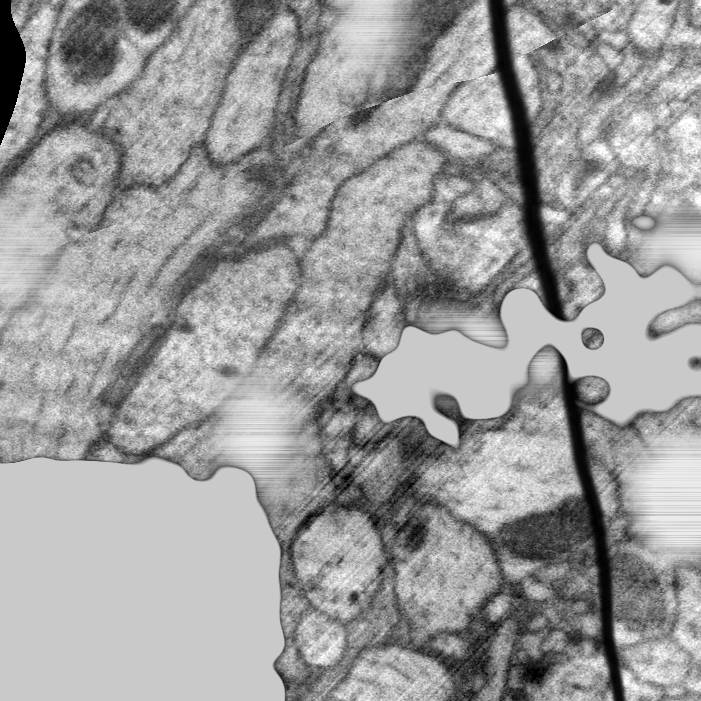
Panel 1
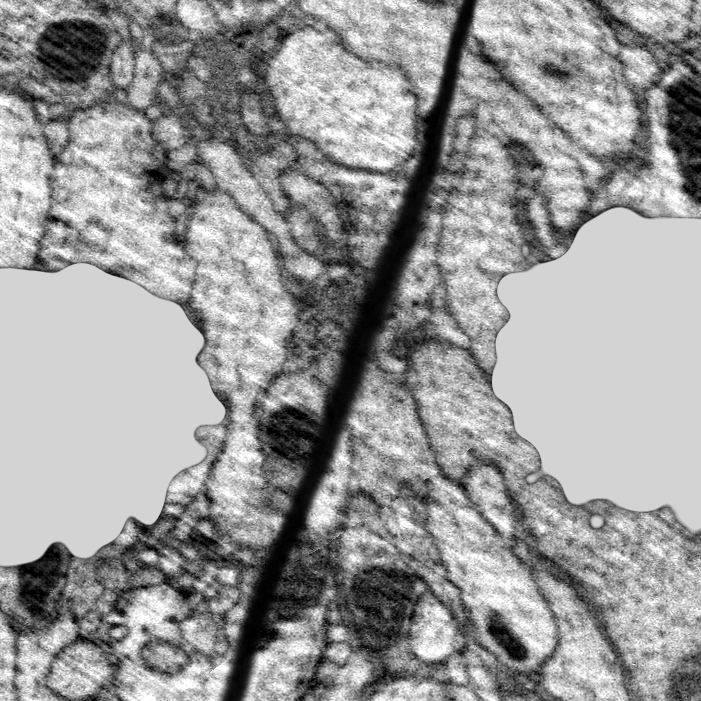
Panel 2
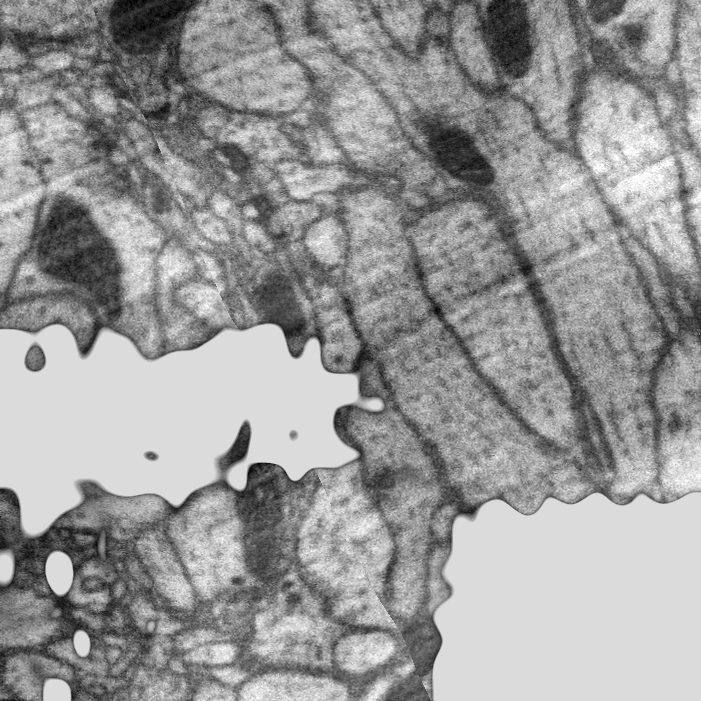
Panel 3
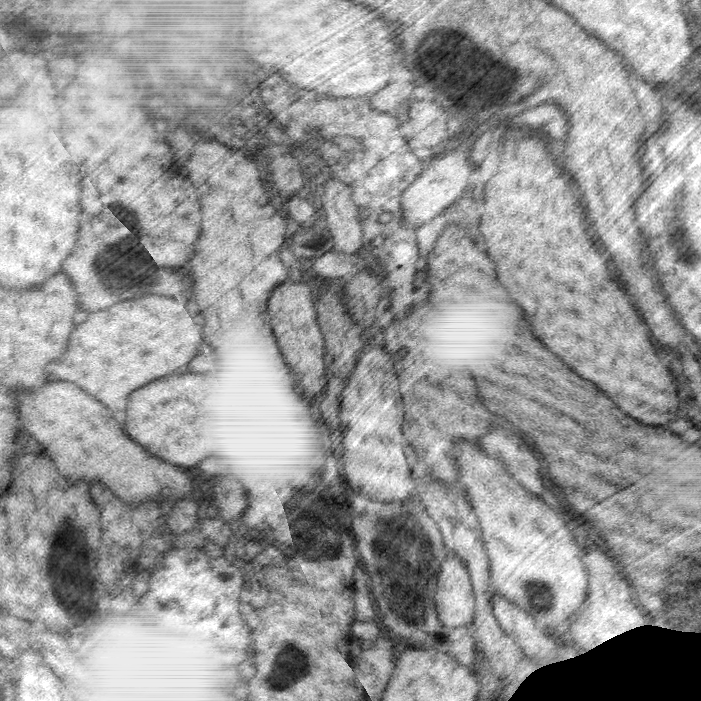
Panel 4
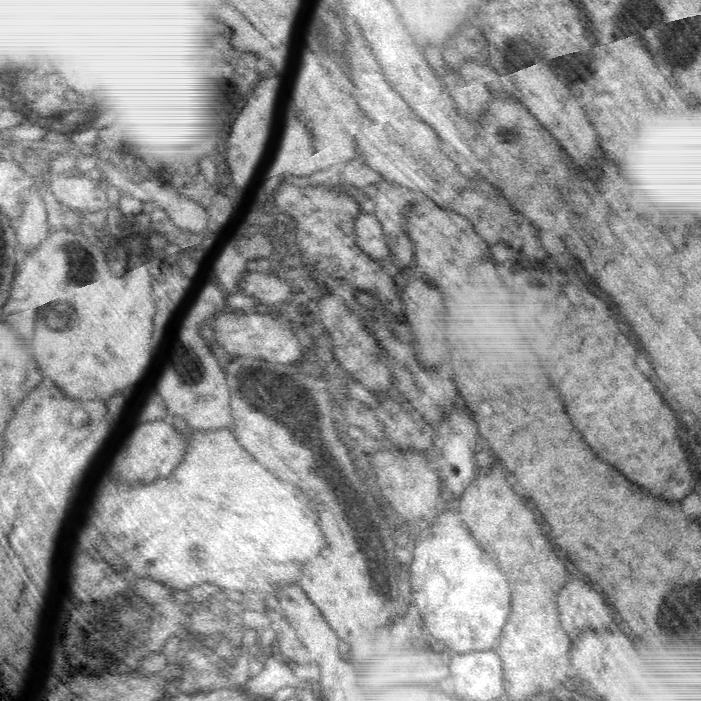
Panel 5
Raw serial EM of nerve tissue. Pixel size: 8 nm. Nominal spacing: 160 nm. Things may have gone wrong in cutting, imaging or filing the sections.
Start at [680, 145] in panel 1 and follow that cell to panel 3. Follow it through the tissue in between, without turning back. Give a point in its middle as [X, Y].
[30, 94]

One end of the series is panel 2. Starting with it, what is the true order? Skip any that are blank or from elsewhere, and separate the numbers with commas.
2, 4, 3, 5, 1

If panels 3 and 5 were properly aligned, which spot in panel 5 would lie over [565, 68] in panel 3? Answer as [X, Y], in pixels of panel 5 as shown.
[640, 79]

